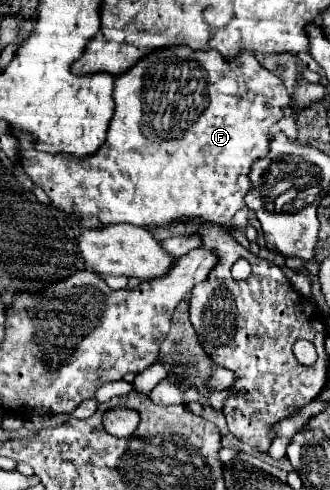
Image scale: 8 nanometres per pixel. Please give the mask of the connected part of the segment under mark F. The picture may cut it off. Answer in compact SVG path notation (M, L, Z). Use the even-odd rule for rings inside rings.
M172 47L172 49L160 49L160 51L150 53L148 57L138 61L132 69L118 75L116 83L114 83L114 101L116 101L116 111L110 121L106 141L104 141L102 149L96 155L92 155L92 159L84 159L84 163L76 163L76 159L60 159L60 155L44 155L44 153L36 151L32 147L32 143L28 143L28 139L20 141L20 163L22 163L24 171L32 177L34 185L40 185L58 209L78 215L84 229L96 229L96 227L104 227L104 225L112 225L112 223L162 227L162 225L170 225L178 219L186 219L186 221L200 219L200 221L220 223L220 225L230 223L234 213L244 207L244 195L250 191L250 179L248 179L250 165L268 153L270 127L284 117L284 109L292 105L292 95L288 93L284 83L274 73L264 69L254 59L252 53L244 53L244 55L240 55L240 59L234 59L234 63L228 63L226 59L220 59L220 55L216 55L216 51L192 53L192 51L188 51L188 47Z

